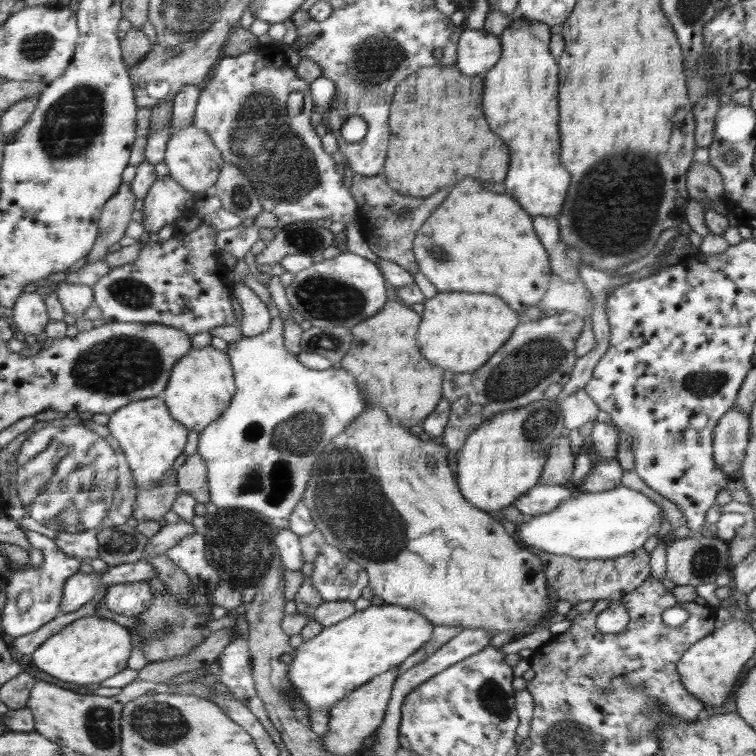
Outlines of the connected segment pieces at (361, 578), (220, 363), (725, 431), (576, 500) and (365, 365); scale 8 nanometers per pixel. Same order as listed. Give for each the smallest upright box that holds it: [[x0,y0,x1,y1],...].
[[309,542,369,602],[162,345,236,434],[712,404,750,474],[516,486,664,559],[340,301,444,426]]

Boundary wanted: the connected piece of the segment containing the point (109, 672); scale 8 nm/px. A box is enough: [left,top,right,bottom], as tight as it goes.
[33,615,134,685]

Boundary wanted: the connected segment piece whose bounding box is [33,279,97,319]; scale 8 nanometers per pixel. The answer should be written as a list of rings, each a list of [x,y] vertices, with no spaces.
[[[47,279],[33,282],[37,287],[58,287],[60,301],[64,303],[66,312],[72,314],[77,319],[86,318],[88,309],[96,302],[95,287],[88,284],[73,284],[73,282],[50,282]]]

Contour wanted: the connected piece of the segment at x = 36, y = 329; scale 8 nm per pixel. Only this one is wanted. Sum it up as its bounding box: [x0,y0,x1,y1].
[13,291,52,336]

